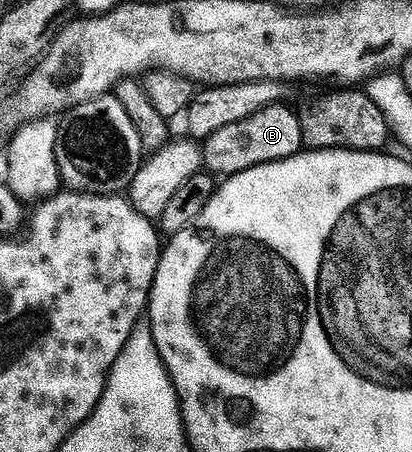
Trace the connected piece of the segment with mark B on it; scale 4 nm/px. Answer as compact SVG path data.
M286 104L271 105L257 115L249 115L249 119L241 119L241 123L229 123L229 127L221 127L221 131L207 138L202 148L206 168L215 175L234 175L258 165L284 161L304 152L300 114L287 108Z

